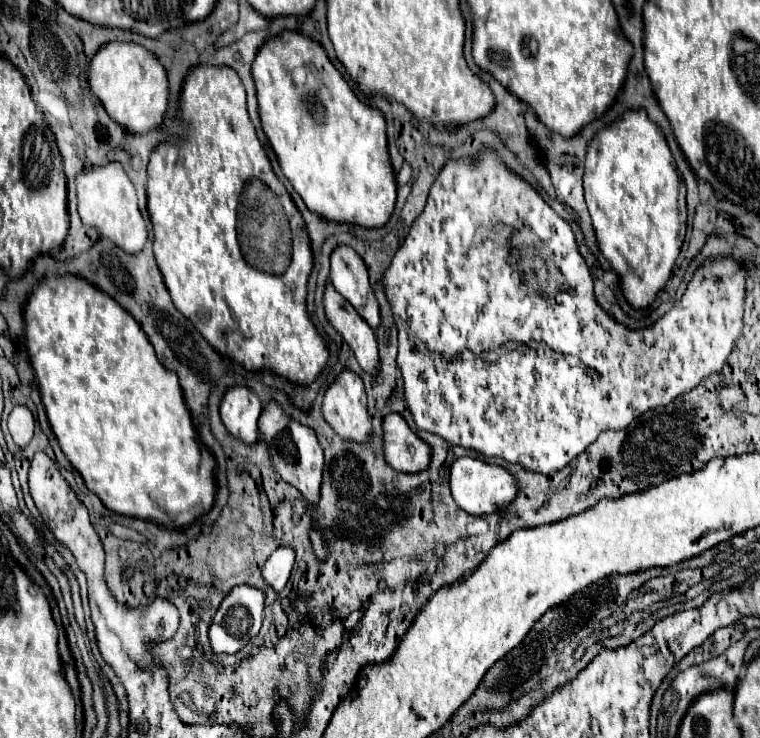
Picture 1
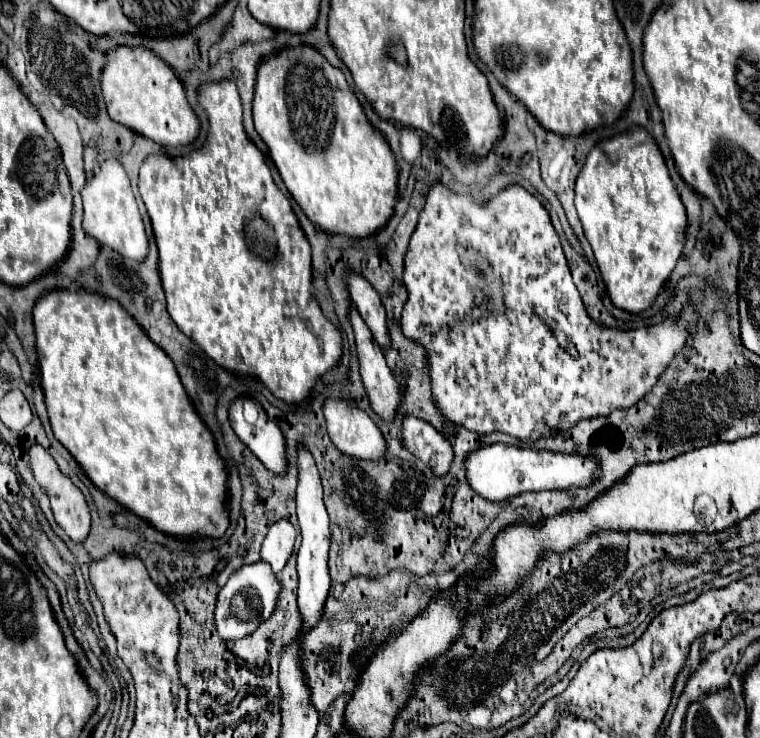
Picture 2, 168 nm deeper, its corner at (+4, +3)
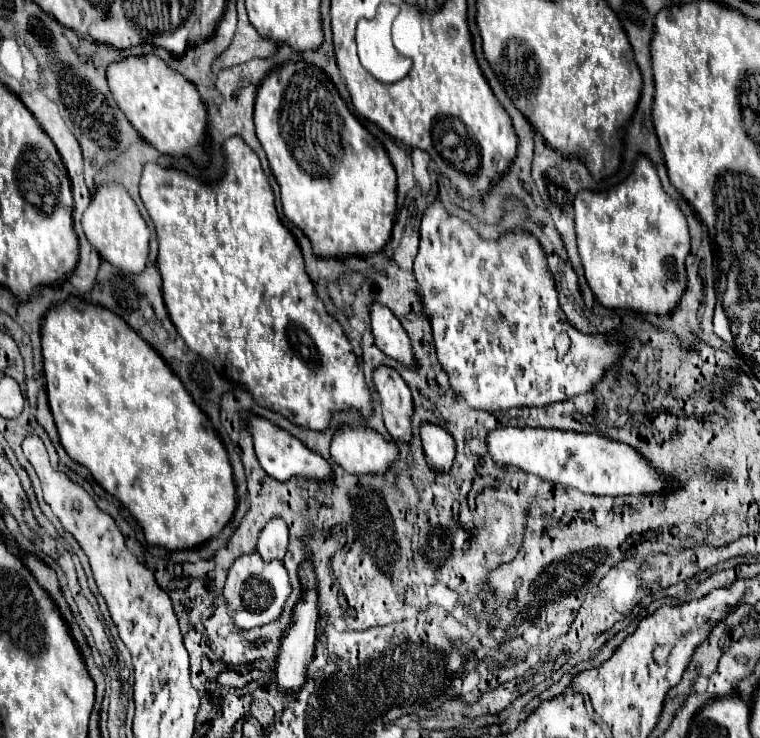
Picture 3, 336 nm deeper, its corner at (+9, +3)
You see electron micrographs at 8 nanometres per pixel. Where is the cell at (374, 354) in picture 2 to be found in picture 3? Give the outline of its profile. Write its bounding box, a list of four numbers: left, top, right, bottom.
[373,366,413,442]

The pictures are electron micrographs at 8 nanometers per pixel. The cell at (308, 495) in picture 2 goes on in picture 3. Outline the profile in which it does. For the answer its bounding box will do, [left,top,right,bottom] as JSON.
[277,558,317,690]

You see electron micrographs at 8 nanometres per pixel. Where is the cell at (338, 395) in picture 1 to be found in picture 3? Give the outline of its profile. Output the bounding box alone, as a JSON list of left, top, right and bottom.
[331,428,399,476]

